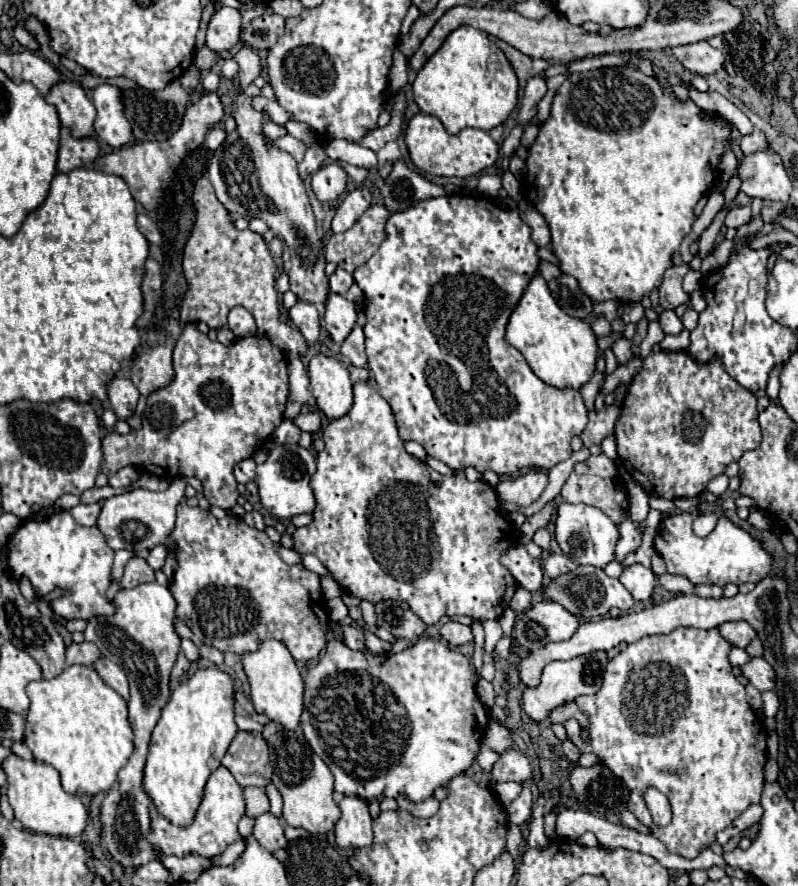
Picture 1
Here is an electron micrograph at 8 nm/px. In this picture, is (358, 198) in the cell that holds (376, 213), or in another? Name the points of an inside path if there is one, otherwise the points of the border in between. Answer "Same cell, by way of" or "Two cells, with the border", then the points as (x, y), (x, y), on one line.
Two cells, with the border (331, 233), (343, 233), (352, 228), (355, 222), (365, 213), (365, 210), (372, 204)

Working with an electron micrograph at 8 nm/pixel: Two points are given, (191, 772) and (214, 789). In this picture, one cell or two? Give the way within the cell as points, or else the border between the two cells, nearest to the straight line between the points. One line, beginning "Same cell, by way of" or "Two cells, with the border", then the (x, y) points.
Two cells, with the border (153, 812), (160, 814), (171, 824), (182, 827), (191, 825), (199, 809), (199, 804), (201, 804), (205, 784), (209, 776), (221, 765)

